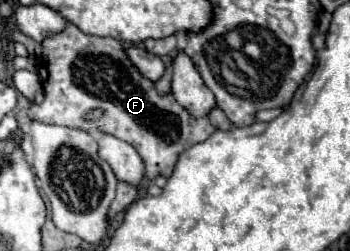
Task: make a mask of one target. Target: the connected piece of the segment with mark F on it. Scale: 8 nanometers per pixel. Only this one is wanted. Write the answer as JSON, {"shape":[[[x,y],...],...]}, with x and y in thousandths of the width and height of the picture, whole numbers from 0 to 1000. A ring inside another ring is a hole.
{"shape":[[[191,92],[174,131],[123,155],[106,267],[129,386],[117,410],[89,410],[77,442],[83,474],[214,506],[254,530],[294,522],[329,538],[391,594],[426,713],[443,713],[449,697],[483,705],[506,625],[534,586],[597,554],[614,522],[591,466],[557,474],[489,371],[460,386],[437,323],[414,307],[403,323],[397,275],[369,243],[357,179],[340,155],[243,139],[214,100]],[[266,434],[289,442],[283,474],[249,474],[249,450]]]}

